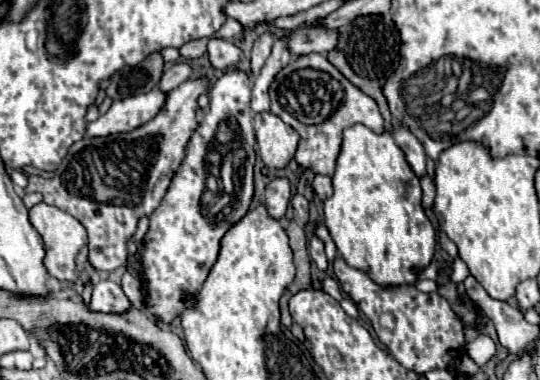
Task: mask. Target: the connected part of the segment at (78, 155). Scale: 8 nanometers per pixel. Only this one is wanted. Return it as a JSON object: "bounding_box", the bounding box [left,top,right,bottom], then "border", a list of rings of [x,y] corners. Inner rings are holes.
{"bounding_box":[25,80,207,270],"border":[[[187,80],[179,88],[171,90],[167,94],[167,100],[159,114],[149,120],[147,124],[139,126],[133,132],[115,134],[107,138],[89,138],[75,142],[69,148],[69,154],[63,158],[61,166],[57,168],[53,178],[41,178],[41,176],[29,176],[29,184],[25,192],[39,192],[43,194],[43,202],[49,206],[57,206],[65,210],[67,214],[75,216],[87,230],[89,236],[89,262],[97,270],[117,270],[121,266],[127,266],[127,242],[137,230],[137,222],[141,216],[151,216],[153,210],[161,204],[161,200],[167,194],[167,188],[171,184],[171,178],[175,176],[175,170],[183,162],[187,154],[187,142],[191,140],[191,134],[197,130],[197,98],[207,92],[207,80]]]}

